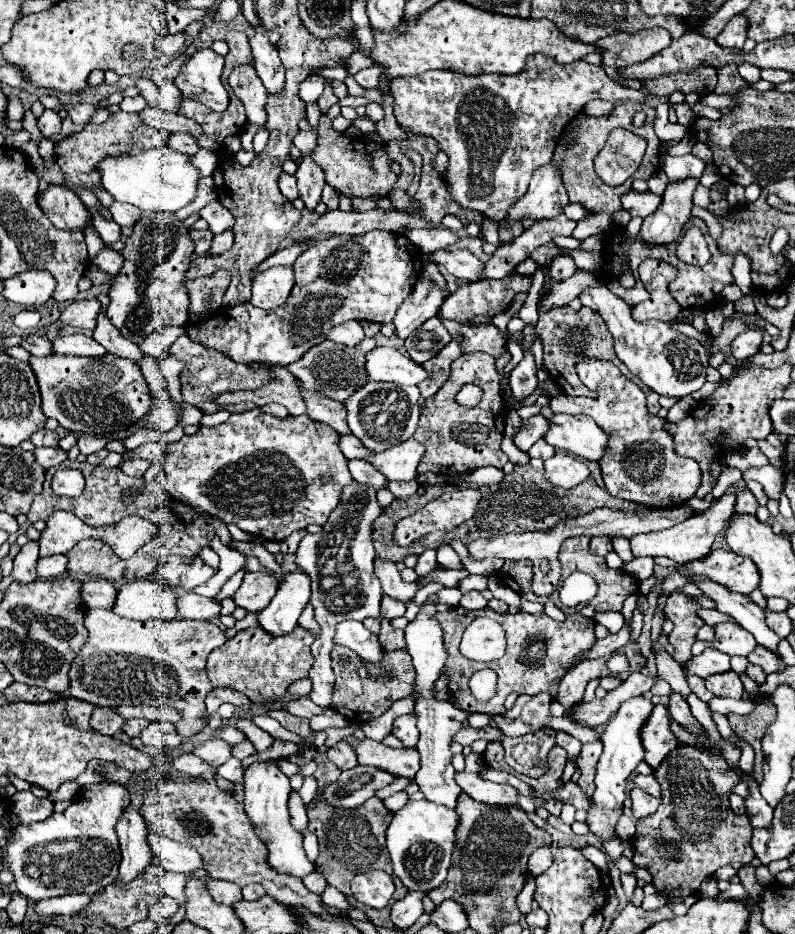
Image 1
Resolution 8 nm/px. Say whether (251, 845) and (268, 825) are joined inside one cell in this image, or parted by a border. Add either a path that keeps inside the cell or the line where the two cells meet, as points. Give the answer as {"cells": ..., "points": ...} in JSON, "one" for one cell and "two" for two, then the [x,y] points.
{"cells":"two","points":[[244,803],[244,809],[246,815],[250,818],[250,823],[254,826],[257,836],[265,843],[266,859],[269,866],[284,875],[297,876]]}

